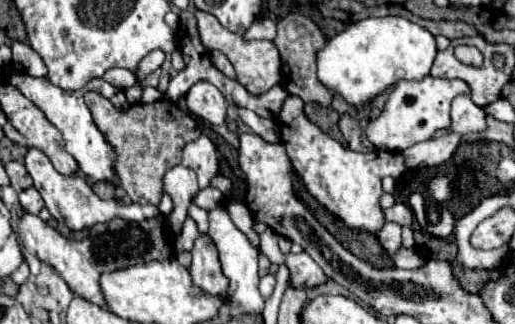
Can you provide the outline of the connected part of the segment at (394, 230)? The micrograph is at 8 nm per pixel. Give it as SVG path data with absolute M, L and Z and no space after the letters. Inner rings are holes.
M386 223L376 237L390 255L396 255L402 249L402 227L396 223Z

